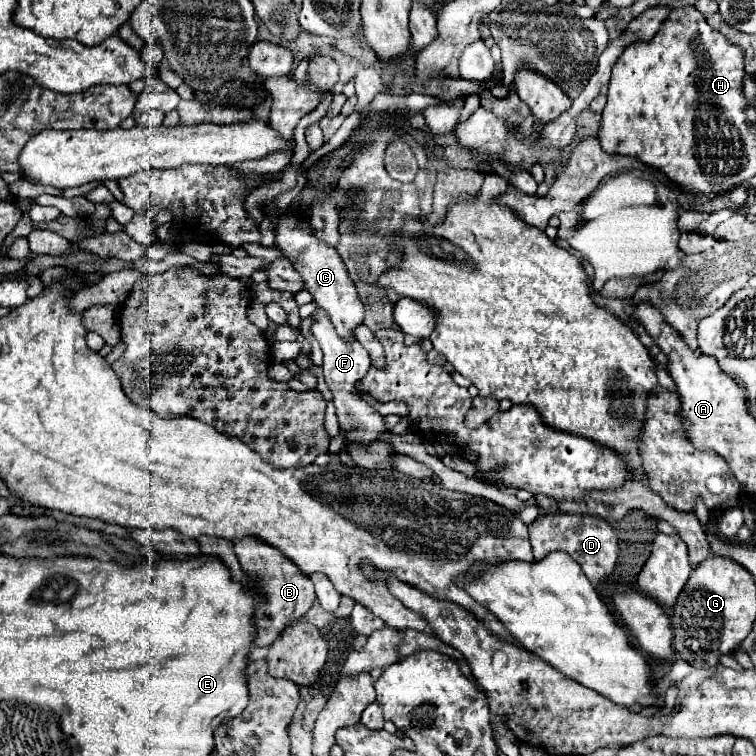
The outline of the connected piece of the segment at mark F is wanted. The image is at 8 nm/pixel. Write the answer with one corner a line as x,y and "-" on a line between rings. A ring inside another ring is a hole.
316,308
314,314
312,314
310,332
320,342
320,348
324,352
324,366
322,366
324,368
324,380
326,380
326,384
328,384
332,396
334,396
340,428
356,432
356,434
348,434
348,442
366,444
368,440
370,442
378,440
378,434
386,432
384,418
370,404
366,404
364,400
360,400
358,398
358,390
356,390
356,382
362,380
366,376
368,368
370,368
370,356
368,356
368,352
354,338
342,340
342,336
338,336
338,332
334,332
334,324
330,324
330,316
326,316
326,312
322,312
322,308

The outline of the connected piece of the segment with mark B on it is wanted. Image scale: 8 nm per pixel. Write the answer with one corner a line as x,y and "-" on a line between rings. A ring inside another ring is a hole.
246,536
242,540
236,540
234,552
240,560
242,570
256,582
256,586
268,598
268,602
262,604
256,614
256,626
258,626
256,648
270,646
280,636
280,632
286,628
286,624
296,622
310,610
310,606
316,598
314,584
312,584
310,576
306,576
304,572
298,572
298,566
290,558
284,558
282,552
278,552
278,548
266,544
264,540
258,540
256,536

